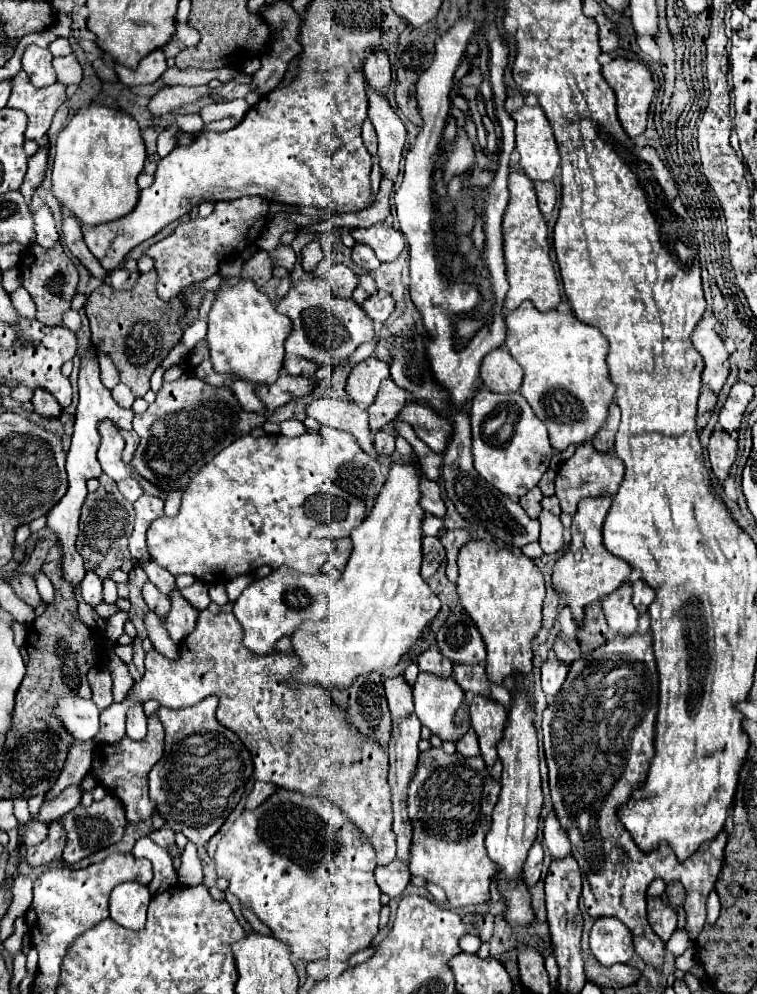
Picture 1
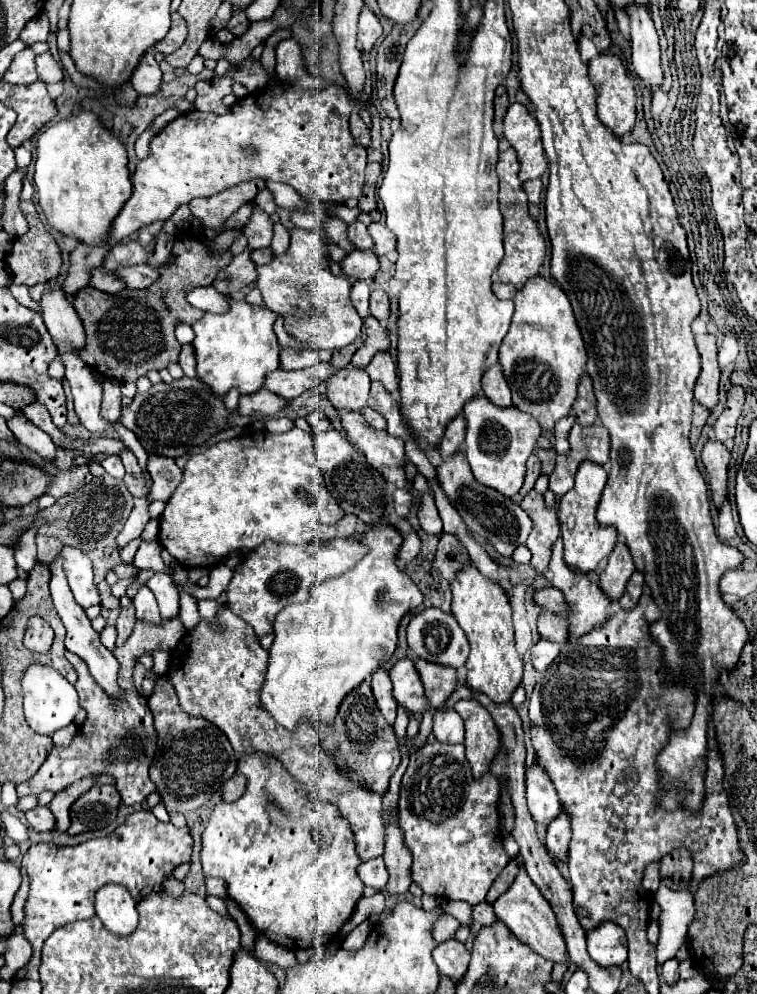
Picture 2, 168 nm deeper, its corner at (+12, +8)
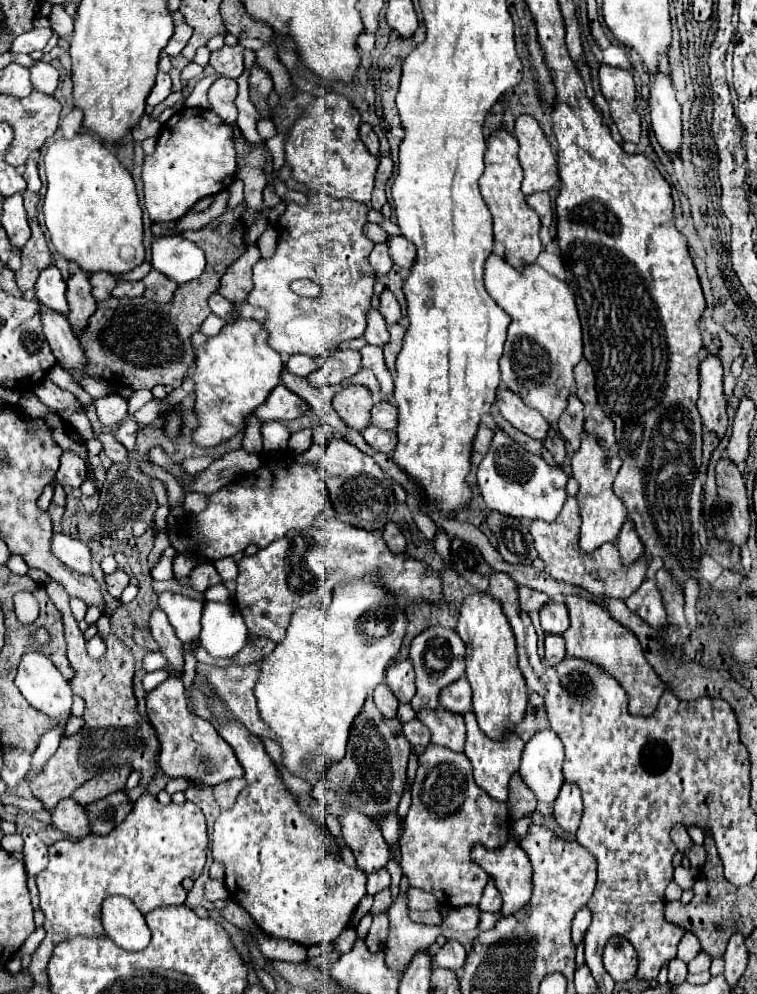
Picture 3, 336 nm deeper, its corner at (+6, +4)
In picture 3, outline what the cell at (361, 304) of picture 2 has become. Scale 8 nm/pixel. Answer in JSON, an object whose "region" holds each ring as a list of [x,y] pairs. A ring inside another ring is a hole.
{"region":[[[369,308],[367,310],[367,330],[365,330],[365,340],[369,344],[383,346],[389,340],[389,330],[385,318],[379,314],[379,310]]]}

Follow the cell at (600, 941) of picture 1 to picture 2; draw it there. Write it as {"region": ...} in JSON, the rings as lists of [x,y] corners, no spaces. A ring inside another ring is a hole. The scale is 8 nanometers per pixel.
{"region":[[[605,922],[587,934],[587,950],[599,966],[621,966],[627,960],[627,936],[617,924]]]}

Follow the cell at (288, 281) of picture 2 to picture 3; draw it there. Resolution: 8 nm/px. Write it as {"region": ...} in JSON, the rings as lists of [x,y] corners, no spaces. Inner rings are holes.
{"region":[[[307,194],[307,198],[309,204],[305,208],[289,204],[285,214],[279,218],[277,252],[253,266],[253,290],[247,296],[249,304],[263,306],[267,310],[267,320],[263,326],[269,332],[269,344],[285,358],[291,354],[329,356],[341,342],[361,338],[367,328],[365,310],[371,306],[373,294],[373,276],[369,272],[367,256],[375,244],[369,242],[369,238],[363,234],[363,226],[367,222],[367,206],[353,200],[335,200],[327,194]]]}

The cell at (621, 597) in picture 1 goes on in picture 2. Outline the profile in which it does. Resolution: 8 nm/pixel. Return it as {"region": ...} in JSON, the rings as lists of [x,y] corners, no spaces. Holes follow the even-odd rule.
{"region":[[[619,538],[617,544],[615,544],[615,550],[609,554],[607,566],[599,574],[599,586],[613,600],[617,600],[617,598],[623,596],[627,580],[631,578],[633,572],[635,572],[635,564],[633,564],[631,552],[627,550],[627,544],[623,542],[623,538]]]}

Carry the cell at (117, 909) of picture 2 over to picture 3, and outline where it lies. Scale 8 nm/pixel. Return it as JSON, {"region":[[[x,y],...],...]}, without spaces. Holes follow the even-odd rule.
{"region":[[[109,896],[101,908],[101,920],[105,934],[123,950],[143,950],[151,940],[145,916],[125,896]]]}

